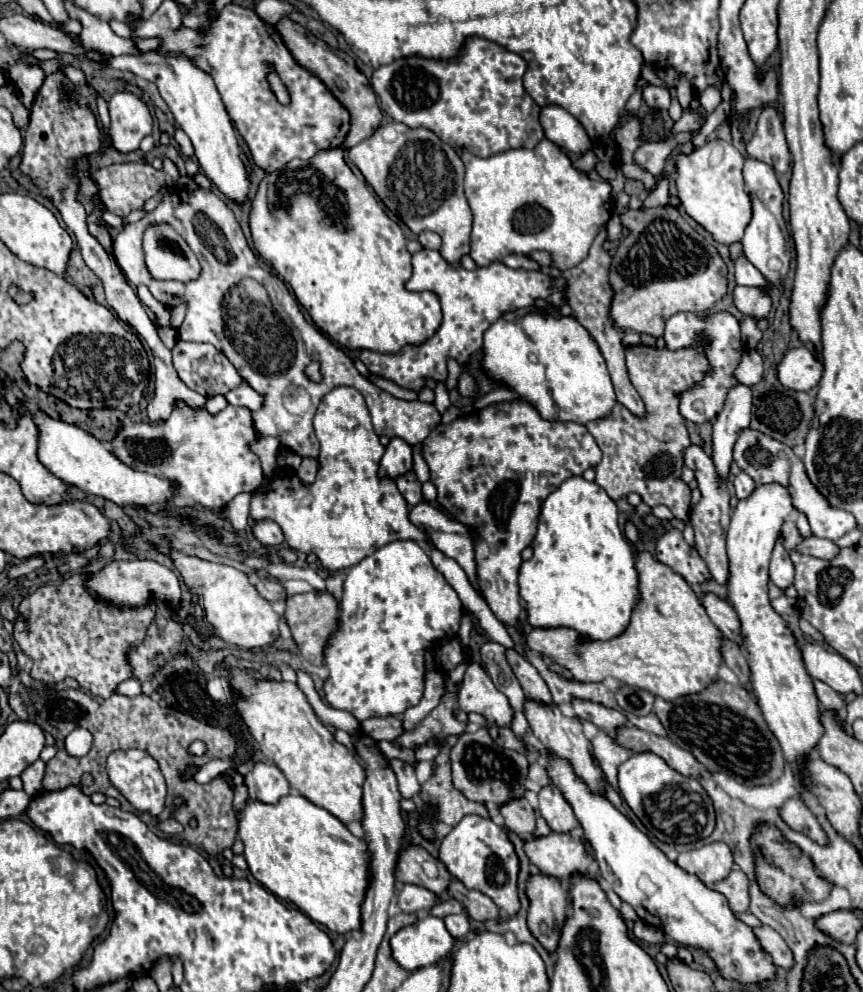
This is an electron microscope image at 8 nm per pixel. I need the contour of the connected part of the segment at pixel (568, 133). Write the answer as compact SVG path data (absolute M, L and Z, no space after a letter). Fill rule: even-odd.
M544 106L540 112L540 124L546 132L546 138L552 140L558 148L584 154L592 150L592 140L584 132L582 124L560 106Z

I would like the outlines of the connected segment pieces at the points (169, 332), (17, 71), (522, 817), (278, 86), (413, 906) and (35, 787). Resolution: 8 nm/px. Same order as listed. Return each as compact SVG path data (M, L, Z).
M156 320L156 332L160 332L160 340L164 342L164 346L166 346L168 350L172 350L172 348L176 346L176 340L178 340L178 336L176 336L176 330L174 330L174 328L162 326L162 324Z
M16 64L8 72L10 72L10 80L14 82L14 88L16 88L20 100L30 110L32 100L36 98L36 92L42 88L44 70L34 64Z
M526 798L520 800L510 800L508 804L504 804L500 808L502 816L504 816L504 826L512 832L516 832L518 836L524 834L532 834L536 830L536 812L532 810L532 806L528 804Z
M268 72L268 84L276 96L276 100L280 100L280 104L290 104L290 92L286 88L286 84L280 80L280 76L276 76L276 72Z
M406 884L402 892L398 894L398 908L402 912L418 912L418 910L430 910L436 904L436 894L422 886Z
M36 760L32 762L24 772L22 772L22 782L24 782L24 792L28 796L38 796L40 792L44 792L44 786L42 786L42 780L44 780L44 772L46 772L46 764L44 760Z

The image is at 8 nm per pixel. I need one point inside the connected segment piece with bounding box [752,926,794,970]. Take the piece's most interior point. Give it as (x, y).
(774, 946)

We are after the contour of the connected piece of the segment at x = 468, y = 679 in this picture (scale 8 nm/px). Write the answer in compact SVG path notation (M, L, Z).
M474 662L468 664L468 670L464 674L464 686L458 694L458 704L464 712L476 712L484 716L486 728L508 728L514 720L508 698L492 684L490 676L482 670L482 666Z

